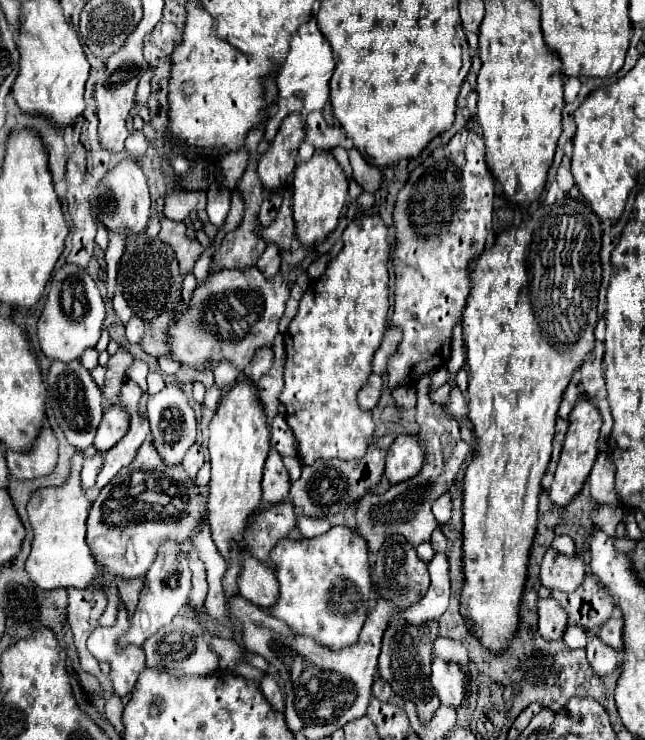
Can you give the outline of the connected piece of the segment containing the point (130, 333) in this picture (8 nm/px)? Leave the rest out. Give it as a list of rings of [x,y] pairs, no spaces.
[[[131,316],[125,330],[127,330],[127,340],[131,344],[141,344],[141,340],[143,340],[143,336],[147,332],[147,322],[143,318],[139,318],[139,316]]]

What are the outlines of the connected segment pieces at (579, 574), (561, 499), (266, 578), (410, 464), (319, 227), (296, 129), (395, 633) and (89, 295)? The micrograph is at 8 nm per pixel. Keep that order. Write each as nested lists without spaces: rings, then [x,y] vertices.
[[[551,548],[541,564],[541,584],[549,590],[575,590],[587,574],[587,564],[581,558],[563,558]]]
[[[581,396],[581,400],[577,400],[573,412],[569,414],[569,430],[567,430],[561,458],[559,458],[555,478],[553,478],[553,484],[549,490],[551,500],[557,506],[565,506],[583,488],[583,482],[587,480],[587,476],[595,464],[595,458],[597,458],[597,440],[599,440],[601,424],[603,424],[603,420],[601,420],[597,406],[591,402],[591,398]]]
[[[247,552],[241,554],[241,572],[237,576],[237,584],[239,594],[261,608],[269,608],[277,598],[277,580],[273,572]]]
[[[401,434],[387,450],[383,476],[389,480],[389,484],[399,484],[413,478],[421,470],[421,464],[423,464],[423,450],[417,444],[417,436]]]
[[[315,152],[313,158],[301,164],[293,176],[293,220],[295,236],[301,244],[313,246],[325,240],[339,222],[341,210],[347,204],[347,176],[331,152]]]
[[[289,114],[283,120],[269,150],[259,158],[257,174],[265,190],[277,192],[283,188],[283,184],[287,182],[289,174],[295,168],[297,148],[303,142],[303,138],[305,138],[305,124],[301,116]]]
[[[393,620],[383,636],[383,648],[379,656],[379,676],[393,688],[395,694],[411,700],[417,708],[417,716],[421,724],[429,724],[435,710],[441,706],[429,676],[431,676],[431,658],[433,658],[433,642],[437,638],[437,620],[431,620],[419,628],[407,626],[401,620]]]
[[[93,278],[89,282],[75,282],[75,284],[83,286],[53,286],[47,296],[41,318],[37,322],[37,336],[41,350],[51,360],[61,360],[61,362],[79,360],[85,348],[97,344],[99,332],[103,328],[105,302]]]

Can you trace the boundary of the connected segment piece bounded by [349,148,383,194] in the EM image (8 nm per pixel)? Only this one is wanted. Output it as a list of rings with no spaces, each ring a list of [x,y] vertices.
[[[357,148],[349,150],[349,162],[353,168],[353,180],[363,188],[363,192],[375,194],[381,184],[383,184],[383,176],[381,170],[377,166],[371,166],[359,152]]]

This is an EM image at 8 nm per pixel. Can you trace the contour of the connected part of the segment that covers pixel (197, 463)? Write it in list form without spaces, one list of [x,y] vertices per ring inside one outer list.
[[[193,444],[191,450],[187,452],[187,456],[183,458],[181,466],[183,466],[183,470],[187,472],[187,476],[189,476],[191,480],[195,480],[195,474],[197,474],[199,468],[203,466],[203,462],[205,462],[205,454],[203,454],[201,444]]]

